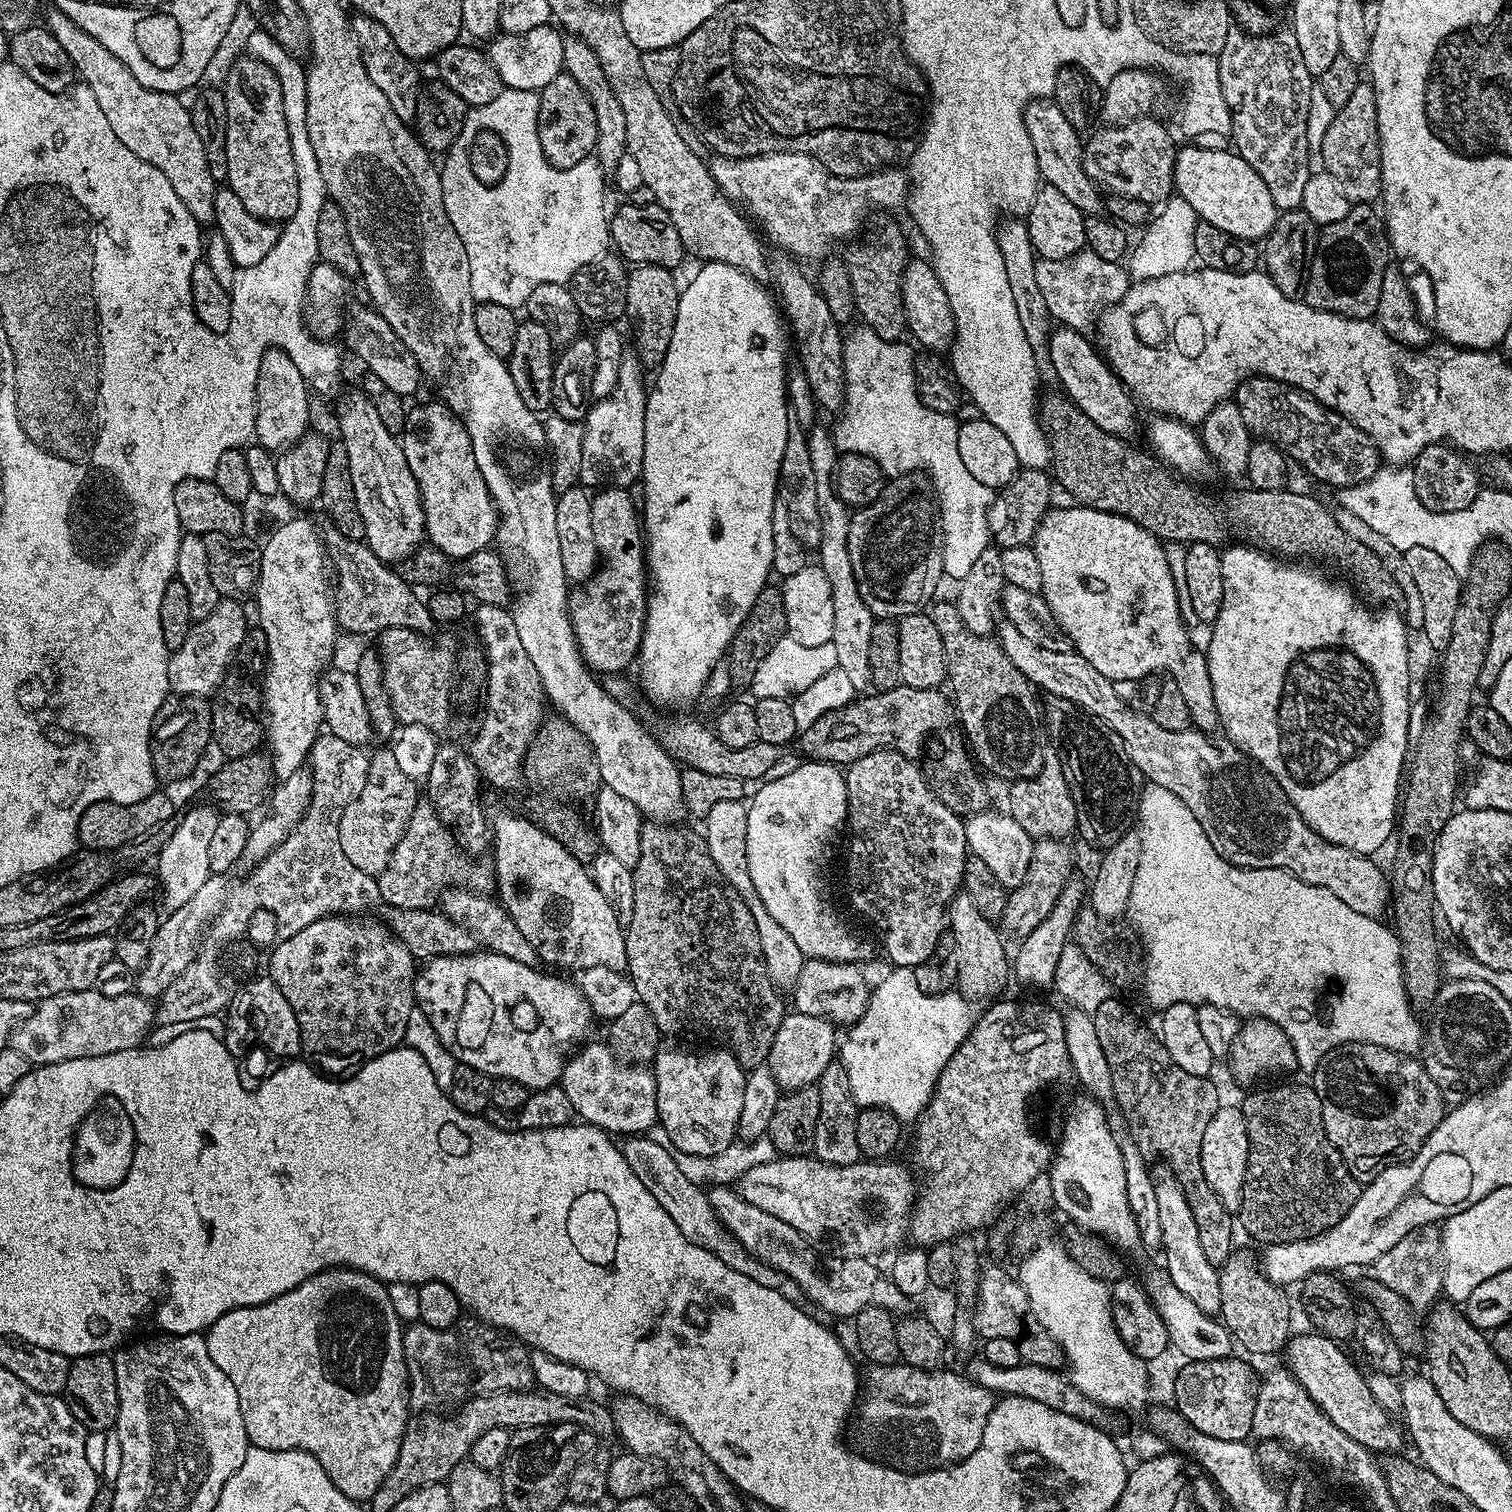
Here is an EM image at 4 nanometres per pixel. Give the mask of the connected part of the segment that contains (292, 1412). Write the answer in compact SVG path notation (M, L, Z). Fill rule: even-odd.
M327 1268L325 1272L306 1278L306 1282L294 1286L294 1290L270 1302L249 1308L235 1308L222 1314L218 1322L214 1322L206 1329L206 1339L210 1358L214 1358L214 1366L218 1366L218 1370L226 1373L230 1382L234 1382L234 1390L238 1390L238 1406L242 1406L242 1422L246 1422L246 1434L251 1447L266 1450L294 1450L296 1448L300 1452L308 1452L314 1458L318 1458L330 1482L334 1482L334 1486L338 1486L338 1490L342 1490L346 1498L357 1502L371 1501L378 1486L382 1486L386 1474L394 1470L394 1462L398 1462L398 1450L402 1446L402 1438L408 1429L410 1419L408 1374L404 1361L404 1328L398 1314L394 1314L388 1285L384 1281L376 1280L354 1268Z

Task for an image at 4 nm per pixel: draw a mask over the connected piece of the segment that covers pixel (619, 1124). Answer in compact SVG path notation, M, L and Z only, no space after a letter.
M592 1040L577 1049L563 1068L558 1084L574 1106L576 1116L609 1135L640 1136L659 1121L655 1073L645 1065L620 1060L606 1042Z

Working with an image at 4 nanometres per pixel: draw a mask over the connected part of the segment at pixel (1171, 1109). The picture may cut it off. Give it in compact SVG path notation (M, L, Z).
M1115 998L1103 1000L1095 1012L1091 1013L1091 1017L1094 1031L1098 1034L1098 1046L1102 1046L1102 1054L1106 1054L1106 1062L1110 1065L1114 1104L1120 1107L1120 1112L1128 1123L1128 1132L1132 1135L1129 1136L1131 1143L1136 1144L1145 1157L1161 1156L1168 1163L1167 1171L1180 1183L1186 1194L1186 1202L1190 1202L1190 1210L1194 1210L1194 1222L1198 1222L1198 1238L1202 1242L1202 1251L1206 1253L1206 1262L1217 1266L1225 1264L1234 1251L1234 1216L1220 1201L1218 1194L1210 1190L1202 1174L1202 1133L1210 1123L1210 1118L1214 1118L1214 1114L1222 1106L1215 1082L1208 1076L1189 1074L1187 1070L1182 1070L1182 1066L1178 1066L1178 1062L1170 1058L1159 1039L1153 1033L1151 1036L1146 1029L1139 1028L1135 1018Z

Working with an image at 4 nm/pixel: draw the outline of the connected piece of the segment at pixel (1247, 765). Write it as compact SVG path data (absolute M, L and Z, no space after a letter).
M1001 619L999 621L996 638L1002 645L1003 650L1006 651L1006 656L1010 658L1010 662L1014 663L1014 666L1018 667L1018 670L1022 671L1022 674L1033 687L1037 689L1044 689L1047 695L1052 695L1060 698L1065 698L1066 701L1074 702L1084 712L1089 713L1095 717L1101 723L1104 724L1109 731L1119 735L1123 740L1123 748L1130 756L1130 760L1134 762L1134 766L1138 767L1140 773L1143 774L1145 781L1151 784L1162 786L1163 789L1169 790L1176 797L1182 799L1186 806L1189 807L1190 812L1194 815L1196 821L1202 826L1203 833L1206 834L1210 843L1208 848L1212 848L1212 852L1216 852L1216 860L1225 860L1235 866L1235 868L1283 868L1285 872L1294 874L1298 878L1302 878L1302 882L1306 882L1310 886L1322 886L1322 890L1330 890L1330 894L1335 894L1338 898L1342 898L1342 902L1346 902L1346 906L1350 906L1350 910L1358 910L1358 914L1366 914L1367 916L1375 916L1377 918L1383 917L1383 912L1387 913L1390 908L1390 880L1387 875L1384 876L1380 873L1380 868L1375 864L1375 859L1372 856L1363 856L1358 854L1354 850L1346 850L1346 846L1338 846L1334 842L1328 842L1326 838L1322 838L1315 830L1304 821L1302 814L1298 814L1296 807L1291 804L1286 798L1286 790L1282 790L1282 786L1278 786L1278 782L1274 779L1269 772L1261 766L1258 762L1254 762L1243 752L1238 746L1234 746L1234 742L1228 739L1227 735L1220 734L1220 737L1216 737L1211 733L1205 731L1199 731L1195 728L1188 729L1186 731L1176 731L1163 729L1158 722L1154 722L1152 716L1149 713L1138 712L1128 706L1122 700L1118 694L1116 688L1117 685L1110 679L1106 678L1104 674L1099 673L1094 666L1091 666L1090 662L1086 658L1082 658L1074 650L1056 651L1043 649L1042 646L1037 646L1034 642L1027 640L1010 621Z

